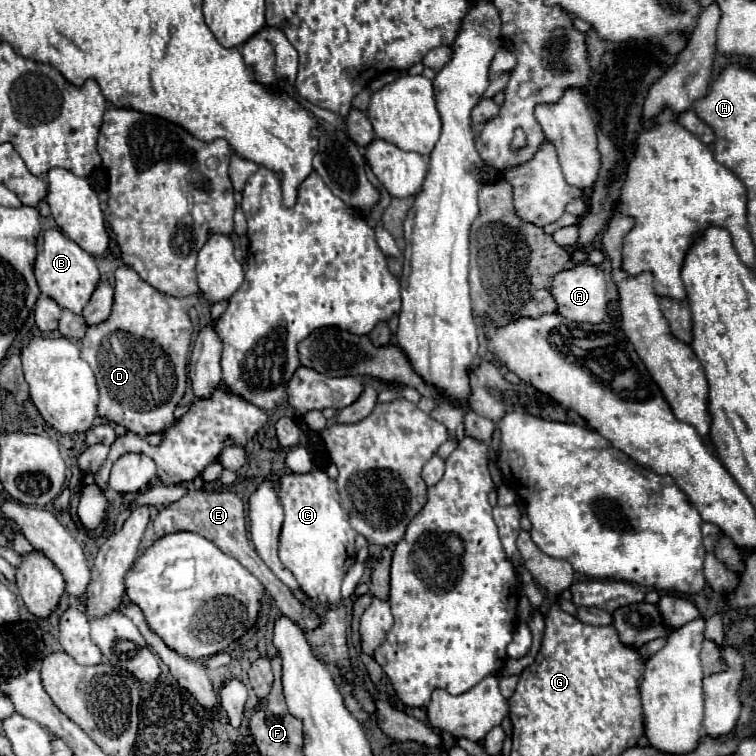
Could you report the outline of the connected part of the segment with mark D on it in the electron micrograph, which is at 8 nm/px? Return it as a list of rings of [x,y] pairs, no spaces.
[[[129,266],[119,268],[115,272],[115,278],[117,284],[111,316],[99,326],[89,326],[81,344],[81,358],[93,368],[99,386],[97,414],[109,422],[125,426],[139,436],[145,436],[149,432],[163,432],[165,428],[175,424],[173,412],[187,388],[187,354],[193,334],[193,324],[187,316],[187,310],[197,302],[199,296],[195,294],[189,298],[173,298],[161,294],[159,290],[143,282]]]

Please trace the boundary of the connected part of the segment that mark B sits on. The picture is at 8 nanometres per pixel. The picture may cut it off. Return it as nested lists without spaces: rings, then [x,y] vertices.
[[[47,230],[43,234],[43,248],[35,260],[35,278],[41,294],[53,298],[61,308],[71,310],[73,314],[83,312],[101,280],[95,258],[71,242],[61,230]]]

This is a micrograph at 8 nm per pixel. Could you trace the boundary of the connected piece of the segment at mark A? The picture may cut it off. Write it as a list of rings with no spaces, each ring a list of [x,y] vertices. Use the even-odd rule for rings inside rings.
[[[575,264],[569,270],[563,270],[555,274],[551,286],[549,286],[551,296],[557,302],[557,312],[563,314],[563,318],[573,320],[573,322],[603,322],[607,320],[607,292],[605,292],[605,278],[599,266],[593,264]]]

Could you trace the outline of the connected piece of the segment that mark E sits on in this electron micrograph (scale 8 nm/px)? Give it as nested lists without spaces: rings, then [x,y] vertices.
[[[191,488],[187,496],[169,504],[167,508],[163,508],[155,518],[155,534],[159,538],[173,534],[173,532],[195,532],[195,534],[201,534],[203,538],[211,540],[225,554],[233,556],[237,562],[241,562],[251,574],[255,574],[263,582],[265,590],[271,594],[271,598],[275,600],[275,604],[283,616],[295,620],[299,626],[303,626],[307,630],[311,630],[319,624],[319,614],[311,606],[303,606],[301,602],[297,602],[293,598],[293,594],[289,592],[289,588],[279,578],[275,578],[275,574],[263,564],[263,560],[257,556],[255,548],[249,544],[247,526],[245,526],[245,508],[243,508],[243,502],[233,492],[227,492],[227,490],[207,492],[207,490]]]

